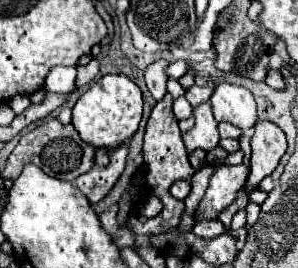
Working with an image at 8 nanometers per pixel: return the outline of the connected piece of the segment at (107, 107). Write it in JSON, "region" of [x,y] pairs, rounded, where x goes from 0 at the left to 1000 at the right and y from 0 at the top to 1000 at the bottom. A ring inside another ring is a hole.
{"region":[[[409,272],[336,287],[248,392],[242,466],[289,534],[309,534],[322,556],[356,549],[383,556],[403,534],[430,526],[477,444],[477,340],[470,325]]]}

